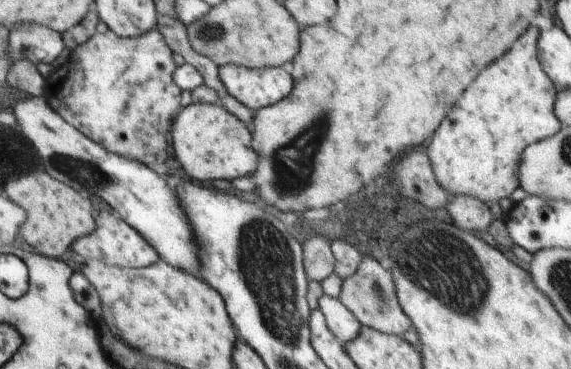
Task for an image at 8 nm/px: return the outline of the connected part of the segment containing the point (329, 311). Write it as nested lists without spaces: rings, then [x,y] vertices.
[[[323,293],[318,299],[318,308],[325,316],[327,327],[342,345],[357,337],[362,325],[339,298]]]

